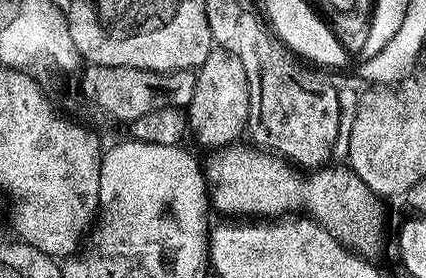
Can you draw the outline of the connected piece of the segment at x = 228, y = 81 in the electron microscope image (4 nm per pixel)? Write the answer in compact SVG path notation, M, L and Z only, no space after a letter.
M212 48L197 68L197 92L189 107L189 130L208 146L230 146L247 129L249 116L249 80L238 54L231 48Z

